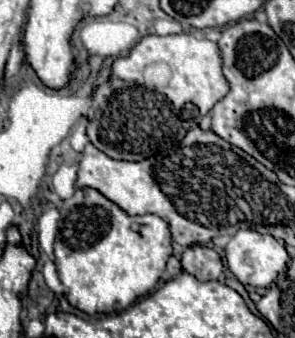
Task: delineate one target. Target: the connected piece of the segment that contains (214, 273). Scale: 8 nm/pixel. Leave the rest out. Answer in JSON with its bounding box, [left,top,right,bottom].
[182,245,224,281]

